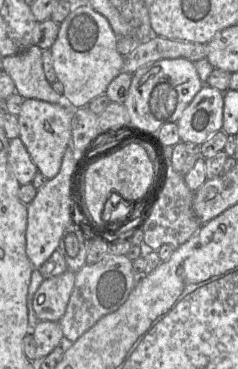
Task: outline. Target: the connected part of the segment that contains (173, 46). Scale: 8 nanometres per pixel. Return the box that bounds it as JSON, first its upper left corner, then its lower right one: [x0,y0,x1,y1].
[123,36,206,74]

